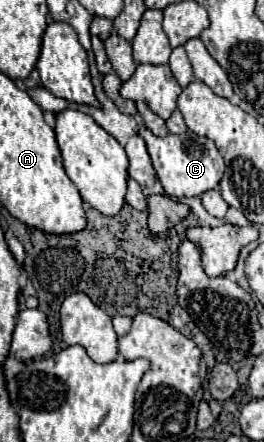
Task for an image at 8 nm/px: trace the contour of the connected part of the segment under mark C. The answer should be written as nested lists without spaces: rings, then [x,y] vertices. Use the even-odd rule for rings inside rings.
[[[142,129],[140,135],[146,141],[148,153],[152,157],[152,165],[158,173],[158,179],[160,179],[166,195],[182,199],[182,197],[202,195],[204,191],[218,187],[222,173],[224,173],[224,159],[208,137],[200,137],[192,131],[180,133],[180,135],[168,133],[166,137],[156,137],[148,129]]]

